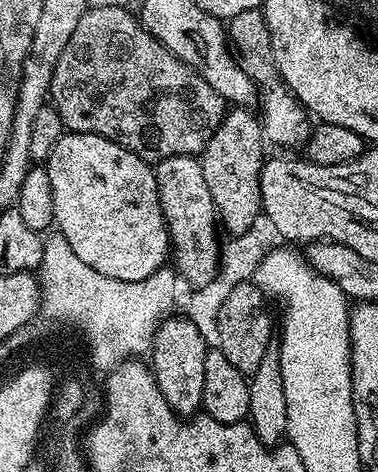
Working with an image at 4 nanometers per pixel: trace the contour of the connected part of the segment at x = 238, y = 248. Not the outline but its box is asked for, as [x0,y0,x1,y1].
[174,212,281,349]

